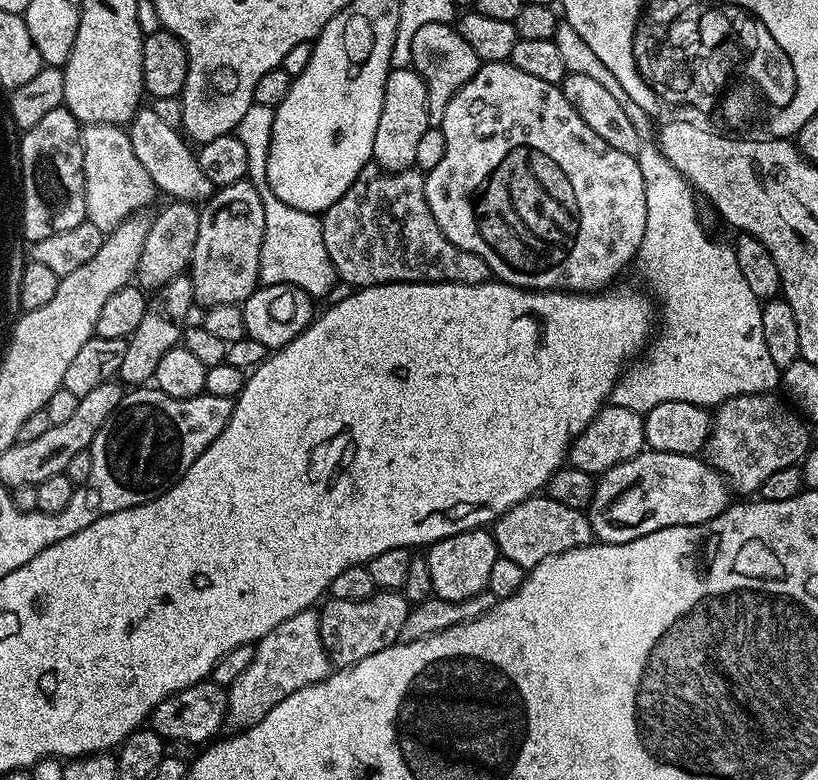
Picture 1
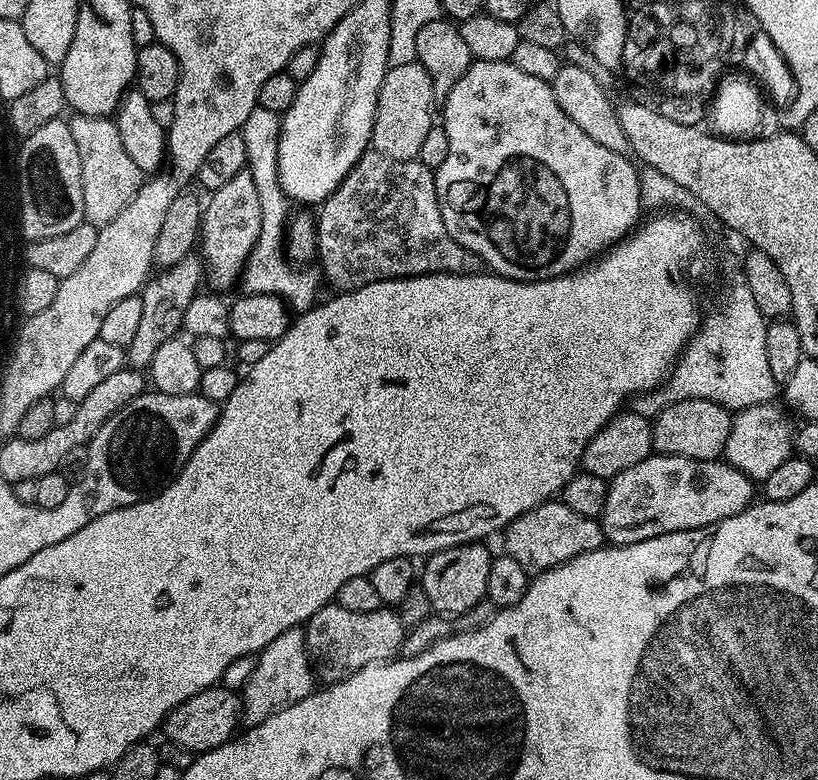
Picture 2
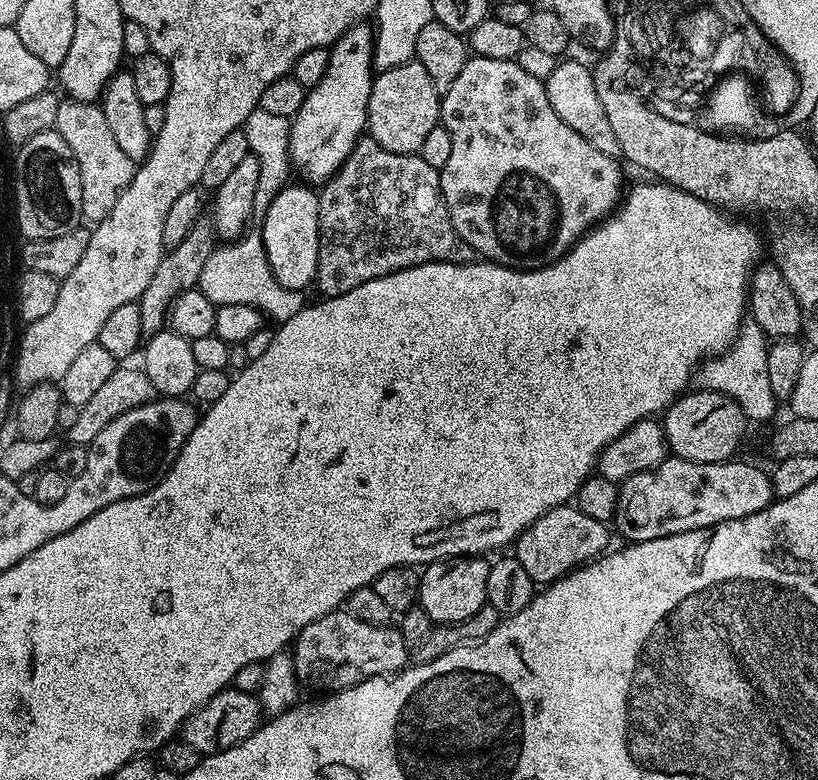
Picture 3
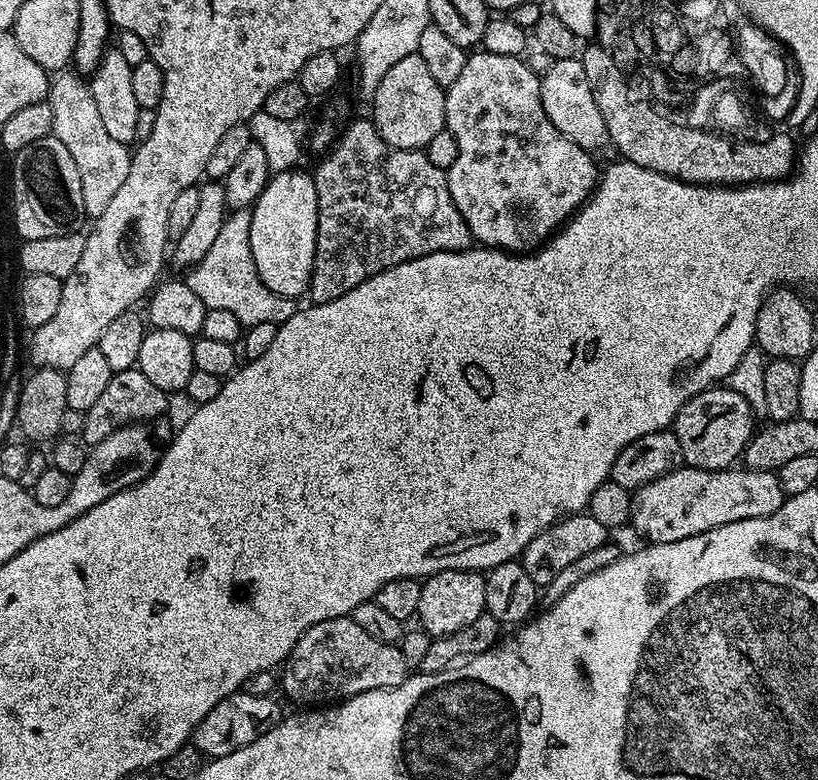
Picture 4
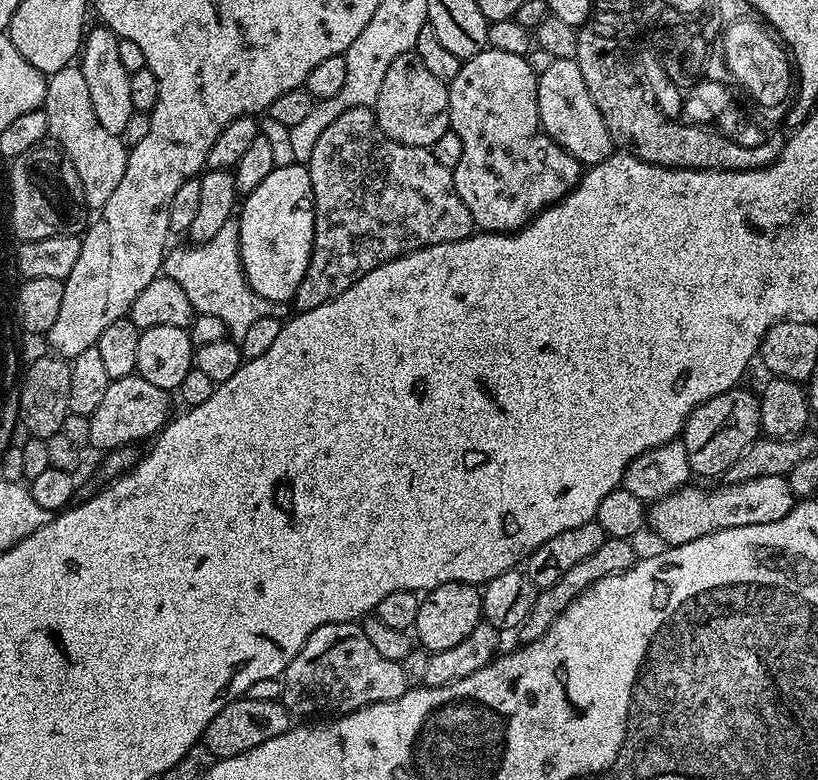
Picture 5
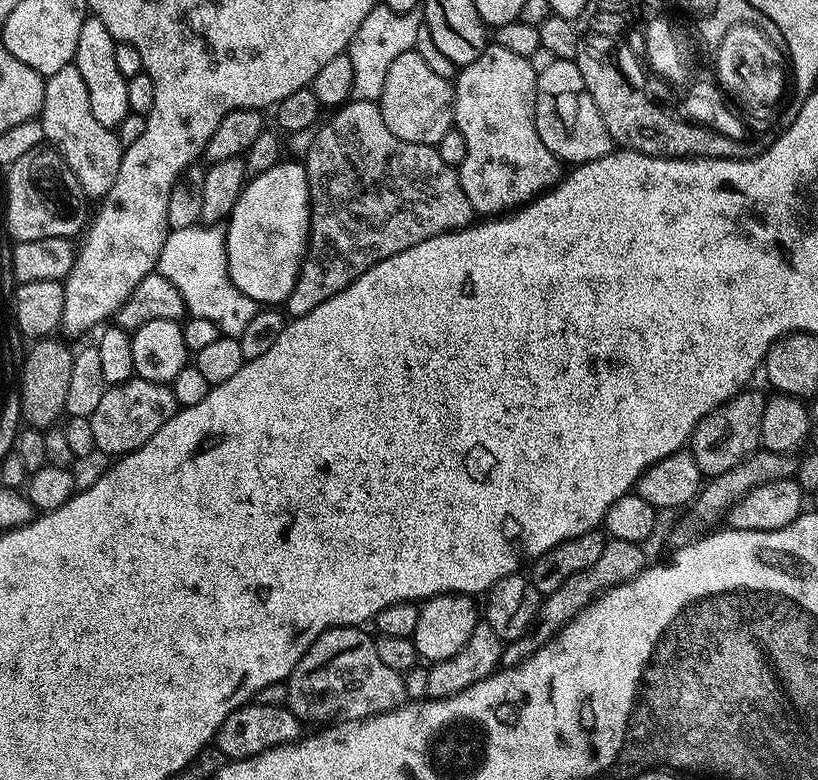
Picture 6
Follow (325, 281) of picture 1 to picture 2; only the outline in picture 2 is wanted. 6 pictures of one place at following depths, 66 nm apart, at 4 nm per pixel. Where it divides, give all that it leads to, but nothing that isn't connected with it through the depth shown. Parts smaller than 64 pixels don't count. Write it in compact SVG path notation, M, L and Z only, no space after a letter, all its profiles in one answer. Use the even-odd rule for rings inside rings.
M257 106L242 129L248 151L248 168L252 174L252 181L258 186L258 202L262 202L262 230L258 242L248 255L248 263L244 266L242 288L244 284L243 291L248 294L279 296L289 309L303 314L317 303L316 291L319 290L320 284L322 285L322 276L316 270L297 270L286 255L286 225L290 220L290 204L280 188L278 178L280 117L281 113Z

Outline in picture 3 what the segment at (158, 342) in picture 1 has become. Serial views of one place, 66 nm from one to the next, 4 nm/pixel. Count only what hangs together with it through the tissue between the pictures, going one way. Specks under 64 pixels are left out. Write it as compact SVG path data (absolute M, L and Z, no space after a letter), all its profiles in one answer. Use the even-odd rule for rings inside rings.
M201 218L196 225L186 234L186 238L173 244L164 253L164 257L158 262L158 270L154 278L150 278L150 286L140 295L138 301L140 313L142 314L142 330L145 337L152 337L156 332L165 331L168 324L168 313L172 311L172 301L180 293L197 287L200 283L200 275L207 259L218 247L218 237L215 228L212 227L211 219Z

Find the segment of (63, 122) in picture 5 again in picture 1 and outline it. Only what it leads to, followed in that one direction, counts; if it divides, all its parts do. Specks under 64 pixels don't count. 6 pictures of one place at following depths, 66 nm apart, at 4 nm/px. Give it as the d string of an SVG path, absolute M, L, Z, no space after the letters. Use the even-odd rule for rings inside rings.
M86 124L80 129L82 166L86 182L86 218L98 230L110 233L122 222L137 215L158 196L155 182L142 162L134 158L127 131L119 124Z

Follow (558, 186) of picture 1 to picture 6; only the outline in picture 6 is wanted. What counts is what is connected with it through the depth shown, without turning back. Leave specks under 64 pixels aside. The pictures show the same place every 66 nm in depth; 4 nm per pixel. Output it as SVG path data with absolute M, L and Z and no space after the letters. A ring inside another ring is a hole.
M492 42L454 77L452 122L466 138L466 158L458 171L473 213L481 217L507 214L536 199L561 179L561 161L538 138L536 74L526 56L502 50Z

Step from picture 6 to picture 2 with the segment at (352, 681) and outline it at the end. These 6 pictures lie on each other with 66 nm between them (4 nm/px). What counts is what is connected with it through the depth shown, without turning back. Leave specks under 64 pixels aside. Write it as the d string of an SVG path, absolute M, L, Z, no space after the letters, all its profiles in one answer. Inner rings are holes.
M335 602L318 610L304 628L315 675L324 682L344 680L366 666L393 659L403 649L405 635L406 627L400 621L399 611L391 607L359 612L346 610L346 606Z

